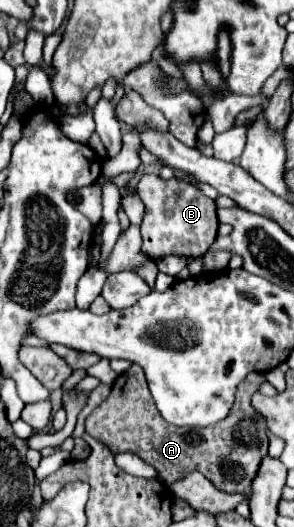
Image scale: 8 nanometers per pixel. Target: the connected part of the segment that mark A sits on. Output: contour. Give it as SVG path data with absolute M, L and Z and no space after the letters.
M132 364L112 384L112 394L108 400L104 400L104 404L88 416L86 432L106 442L114 452L128 450L138 454L146 464L158 470L158 478L166 486L174 484L176 478L184 478L186 474L198 470L222 492L246 492L256 476L260 460L268 452L266 426L262 424L258 412L250 406L250 398L260 382L264 382L264 374L260 372L250 372L246 380L240 382L232 412L228 412L224 420L208 428L178 428L168 424L160 412L156 412L144 370L138 364Z

